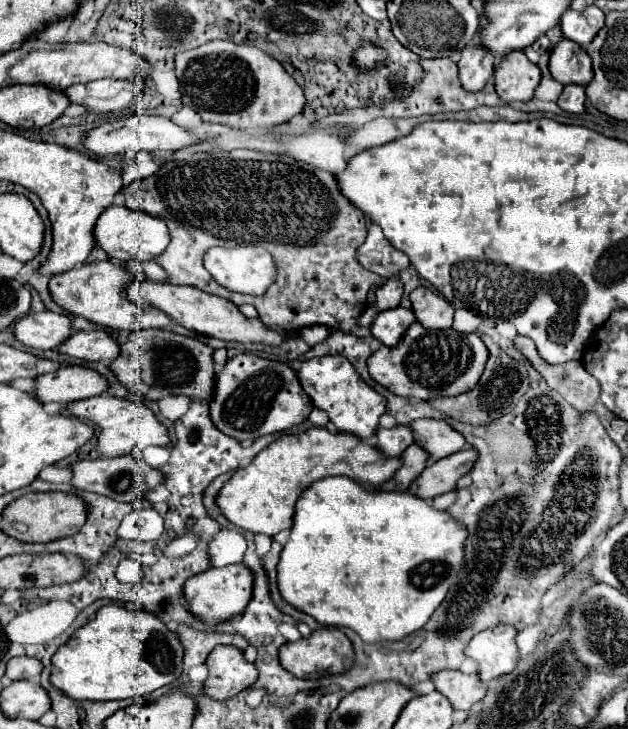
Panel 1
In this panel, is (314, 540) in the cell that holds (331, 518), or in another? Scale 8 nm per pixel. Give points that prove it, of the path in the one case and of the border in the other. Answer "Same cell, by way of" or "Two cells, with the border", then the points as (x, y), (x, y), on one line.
Same cell, by way of (318, 528)

